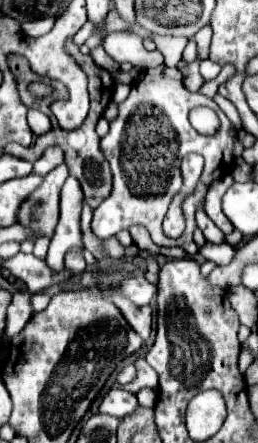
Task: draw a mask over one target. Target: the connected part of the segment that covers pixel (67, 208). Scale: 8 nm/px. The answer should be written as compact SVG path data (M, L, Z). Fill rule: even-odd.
M67 178L61 188L61 218L55 230L55 236L49 246L47 266L53 272L63 270L63 258L67 250L73 246L83 246L83 232L81 232L81 204L83 192L75 178Z

